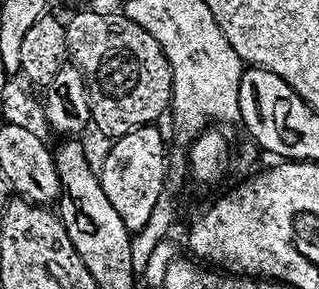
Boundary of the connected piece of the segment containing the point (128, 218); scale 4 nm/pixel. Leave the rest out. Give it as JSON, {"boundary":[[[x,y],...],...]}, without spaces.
{"boundary":[[[153,124],[134,126],[126,134],[120,135],[114,141],[117,143],[106,152],[105,163],[99,166],[101,186],[131,232],[139,231],[143,224],[147,224],[147,218],[166,189],[165,142],[157,128]]]}

